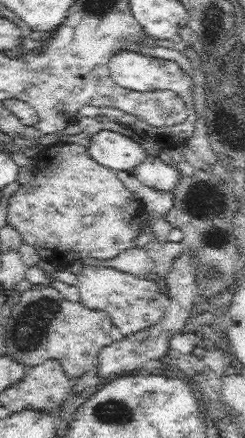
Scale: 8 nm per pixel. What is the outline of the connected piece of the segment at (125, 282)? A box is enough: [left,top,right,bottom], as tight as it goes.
[76,261,170,336]

